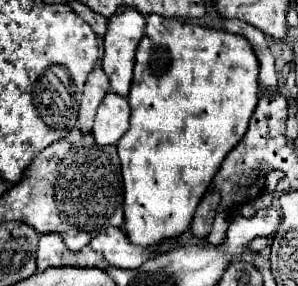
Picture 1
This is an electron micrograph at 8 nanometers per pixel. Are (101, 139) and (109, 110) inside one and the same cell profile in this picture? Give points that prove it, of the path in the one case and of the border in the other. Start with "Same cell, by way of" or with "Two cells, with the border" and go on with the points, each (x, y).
Same cell, by way of (102, 125)

